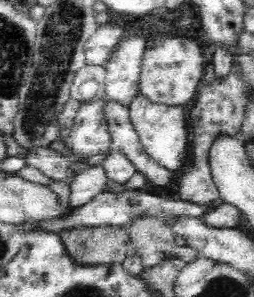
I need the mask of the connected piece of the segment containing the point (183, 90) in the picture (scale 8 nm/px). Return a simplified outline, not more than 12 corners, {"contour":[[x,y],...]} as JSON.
{"contour":[[193,38],[148,40],[140,93],[182,107],[203,82]]}

